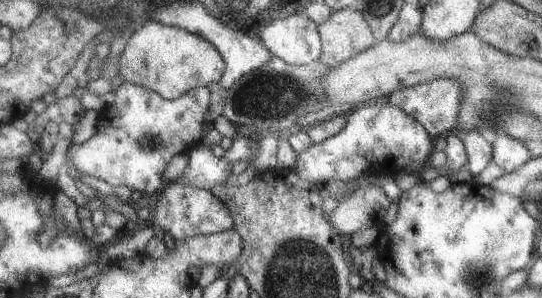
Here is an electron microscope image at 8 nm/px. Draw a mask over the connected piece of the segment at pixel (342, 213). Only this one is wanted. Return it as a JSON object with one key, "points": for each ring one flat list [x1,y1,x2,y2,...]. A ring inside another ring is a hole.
{"points":[[357,187,349,196,339,200,326,218,336,233,350,236,375,222,379,223,389,202,379,187]]}

